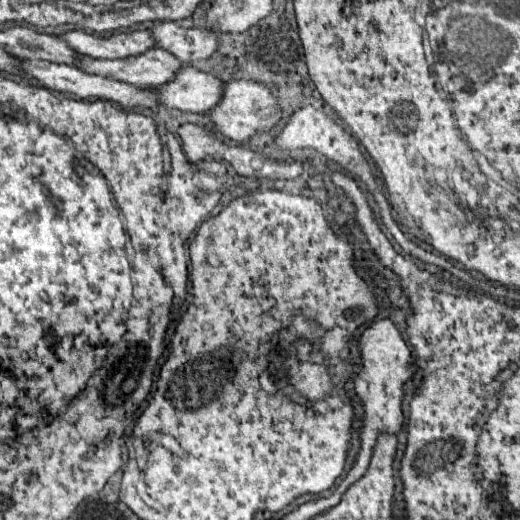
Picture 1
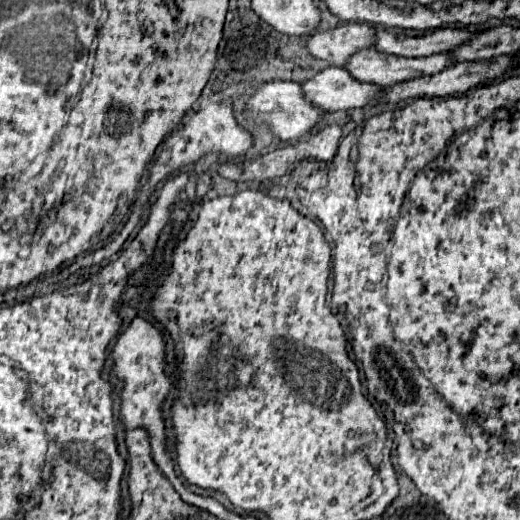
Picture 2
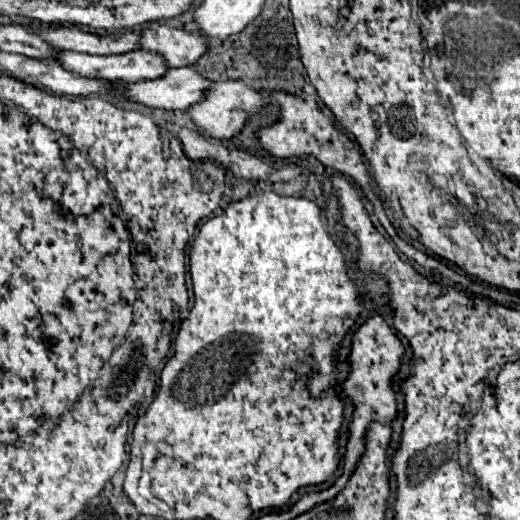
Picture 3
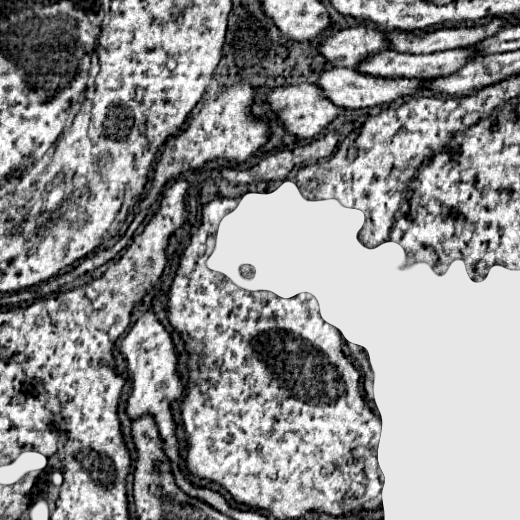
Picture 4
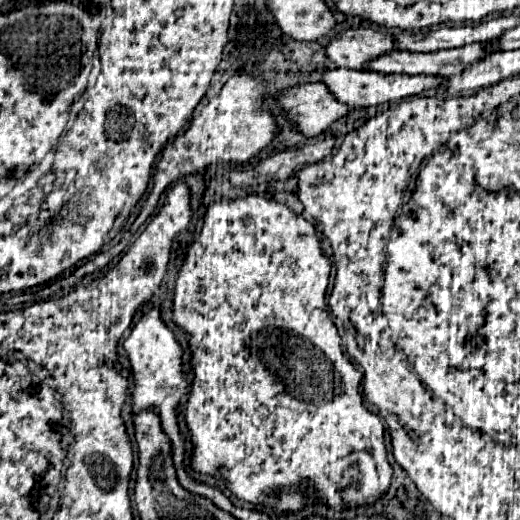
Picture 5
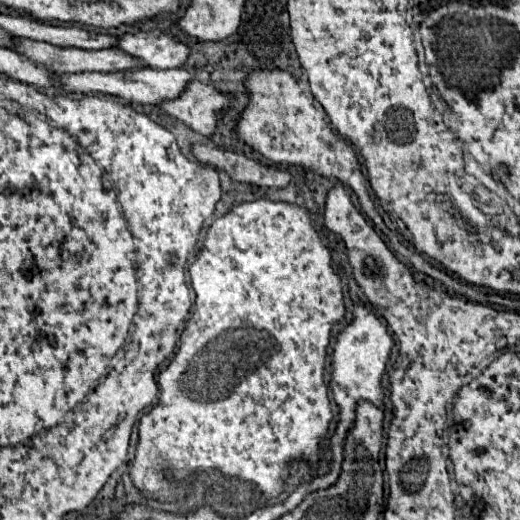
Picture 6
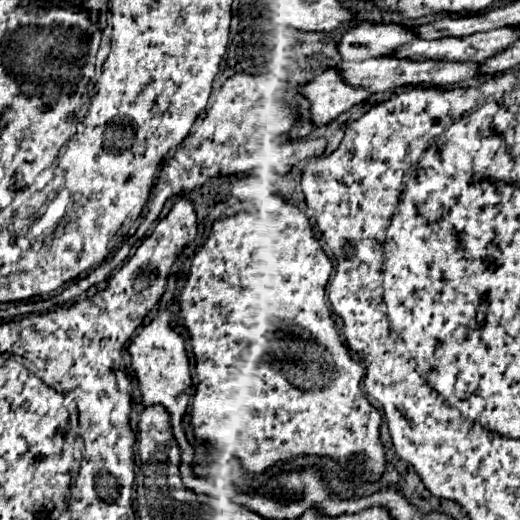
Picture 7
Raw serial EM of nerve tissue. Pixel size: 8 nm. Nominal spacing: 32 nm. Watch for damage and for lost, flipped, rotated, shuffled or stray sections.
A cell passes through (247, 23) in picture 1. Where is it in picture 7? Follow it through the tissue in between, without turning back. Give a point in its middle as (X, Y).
(308, 3)

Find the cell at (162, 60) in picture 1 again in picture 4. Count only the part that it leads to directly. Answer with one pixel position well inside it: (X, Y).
(385, 64)

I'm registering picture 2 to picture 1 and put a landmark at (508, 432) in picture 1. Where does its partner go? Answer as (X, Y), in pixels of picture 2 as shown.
(11, 432)

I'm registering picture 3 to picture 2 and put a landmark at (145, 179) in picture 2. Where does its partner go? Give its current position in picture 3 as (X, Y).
(374, 179)

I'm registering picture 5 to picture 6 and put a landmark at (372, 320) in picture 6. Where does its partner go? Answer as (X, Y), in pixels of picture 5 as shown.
(147, 320)

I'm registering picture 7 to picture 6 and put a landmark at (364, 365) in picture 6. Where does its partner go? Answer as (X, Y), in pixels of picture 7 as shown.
(154, 373)

